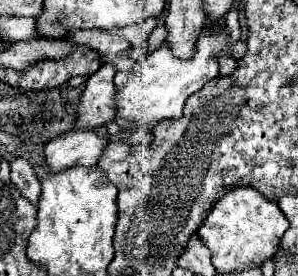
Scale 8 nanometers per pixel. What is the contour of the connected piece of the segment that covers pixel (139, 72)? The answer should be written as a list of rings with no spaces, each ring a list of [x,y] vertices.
[[[205,29],[197,41],[197,51],[193,59],[183,61],[173,57],[167,45],[147,55],[143,61],[135,63],[135,67],[131,69],[129,81],[121,89],[117,89],[117,97],[115,97],[117,115],[127,121],[135,121],[139,125],[159,123],[163,119],[179,119],[179,115],[183,115],[185,99],[197,93],[207,81],[219,75],[219,65],[215,59],[227,45],[229,45],[227,31]]]

